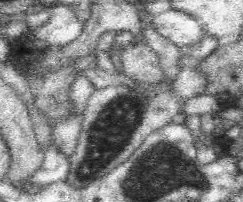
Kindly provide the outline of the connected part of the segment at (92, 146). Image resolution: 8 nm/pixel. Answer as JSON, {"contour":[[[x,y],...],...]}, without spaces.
{"contour":[[[203,33],[195,42],[175,44],[176,73],[172,77],[163,72],[156,81],[134,81],[132,85],[115,81],[91,93],[79,115],[79,132],[70,159],[68,181],[78,185],[87,184],[97,177],[108,175],[132,155],[151,131],[172,121],[172,117],[183,111],[183,105],[192,97],[206,92],[211,76],[204,61],[227,41],[222,36]]]}

